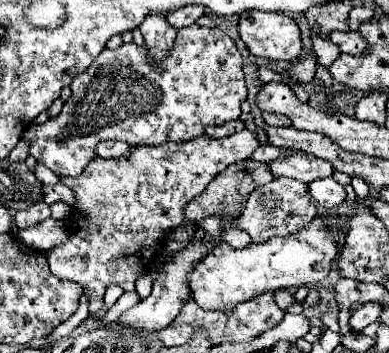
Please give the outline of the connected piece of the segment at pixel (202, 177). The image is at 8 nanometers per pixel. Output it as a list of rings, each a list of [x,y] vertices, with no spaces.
[[[248,129],[222,139],[200,135],[184,143],[162,143],[156,147],[138,145],[132,147],[128,157],[92,159],[80,177],[60,177],[60,183],[74,191],[76,201],[68,219],[68,225],[72,227],[72,235],[64,243],[46,251],[50,271],[58,279],[68,279],[82,285],[82,289],[88,295],[90,315],[98,315],[98,311],[102,311],[104,305],[102,301],[104,291],[114,283],[120,285],[124,291],[134,291],[136,279],[148,271],[148,265],[154,259],[152,255],[156,255],[162,249],[168,233],[178,227],[184,227],[186,221],[184,207],[194,197],[202,195],[206,185],[218,173],[222,173],[232,163],[248,159],[256,147],[258,147],[256,135]]]

